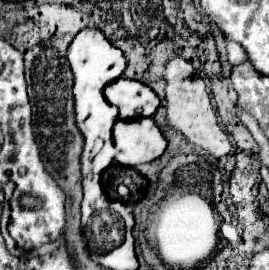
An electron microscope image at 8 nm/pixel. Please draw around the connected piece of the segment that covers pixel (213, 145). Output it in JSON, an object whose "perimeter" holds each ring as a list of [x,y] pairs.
{"perimeter":[[[173,58],[165,68],[165,82],[167,82],[165,102],[167,102],[167,122],[169,122],[169,126],[183,132],[183,136],[191,144],[199,146],[205,154],[215,156],[215,158],[227,156],[229,150],[231,150],[231,142],[229,142],[227,134],[221,130],[221,126],[217,124],[217,114],[211,106],[209,94],[205,90],[205,82],[197,74],[197,70],[191,66],[191,62],[187,62],[183,58]]]}

